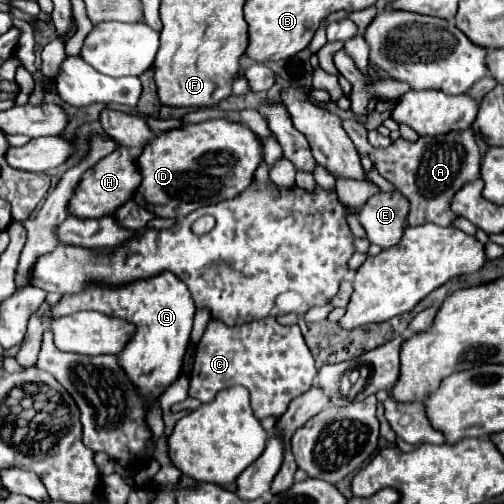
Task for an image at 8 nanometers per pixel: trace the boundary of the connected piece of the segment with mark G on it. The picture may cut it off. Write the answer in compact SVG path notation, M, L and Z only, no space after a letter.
M162 273L118 289L92 287L78 295L64 295L62 301L52 307L52 317L72 315L76 311L98 311L134 323L136 331L132 341L116 357L126 377L132 381L132 385L136 385L136 391L144 399L146 407L156 403L162 393L180 377L196 307L188 287L174 273Z

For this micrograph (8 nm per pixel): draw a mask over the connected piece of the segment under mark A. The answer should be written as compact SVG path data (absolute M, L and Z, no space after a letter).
M346 119L344 129L350 135L352 143L356 145L358 153L364 153L372 159L378 173L388 179L400 193L404 193L410 201L410 215L408 225L424 225L434 223L440 227L450 227L452 219L456 217L450 211L452 195L466 183L480 177L480 151L474 141L472 129L444 133L436 137L420 137L418 141L396 139L388 149L376 149L368 143L366 127L356 119Z

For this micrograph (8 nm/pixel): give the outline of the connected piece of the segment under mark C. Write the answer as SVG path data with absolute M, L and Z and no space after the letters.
M266 317L246 325L228 327L210 319L204 337L196 345L194 367L190 375L190 397L210 403L220 389L242 385L250 391L254 415L282 415L290 401L314 385L314 357L300 333L298 325L284 327L276 319Z

